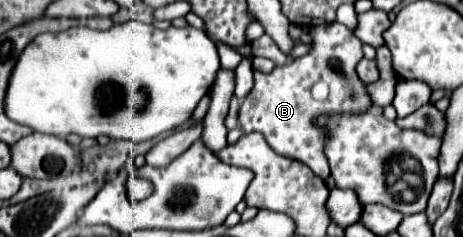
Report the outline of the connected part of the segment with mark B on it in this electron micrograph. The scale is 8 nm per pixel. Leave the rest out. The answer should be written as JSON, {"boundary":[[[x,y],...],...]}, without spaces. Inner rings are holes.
{"boundary":[[[322,23],[312,31],[312,51],[300,59],[290,61],[284,67],[274,67],[270,73],[254,71],[254,87],[252,91],[244,97],[238,113],[238,121],[244,129],[244,133],[262,133],[266,143],[280,155],[296,159],[304,165],[308,165],[318,177],[328,179],[330,167],[328,159],[324,157],[324,141],[328,139],[328,129],[318,129],[316,117],[320,115],[340,115],[340,113],[366,113],[368,107],[372,107],[372,99],[368,97],[366,83],[356,77],[356,65],[364,57],[362,53],[362,41],[344,25],[340,23]],[[322,85],[322,91],[314,93],[314,87]]]}

